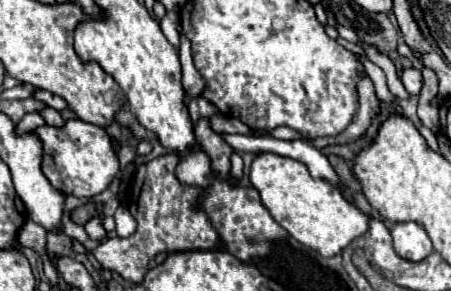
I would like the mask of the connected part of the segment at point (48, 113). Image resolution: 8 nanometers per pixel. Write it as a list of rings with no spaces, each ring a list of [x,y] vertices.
[[[44,107],[44,109],[40,111],[40,115],[44,117],[44,121],[46,121],[48,125],[64,125],[64,119],[62,119],[60,113],[58,113],[56,109],[52,109],[52,107]]]

